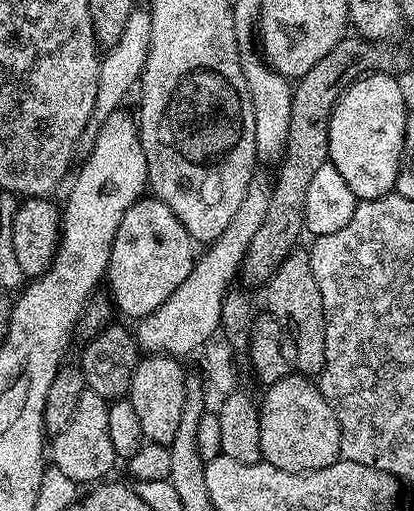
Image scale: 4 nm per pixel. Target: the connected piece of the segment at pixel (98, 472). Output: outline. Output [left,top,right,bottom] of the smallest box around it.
[51,390,118,486]

